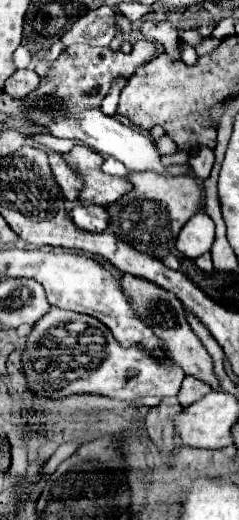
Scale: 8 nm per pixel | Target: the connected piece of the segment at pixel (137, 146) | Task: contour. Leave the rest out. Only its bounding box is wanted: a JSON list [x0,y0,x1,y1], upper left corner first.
[36,108,172,176]

